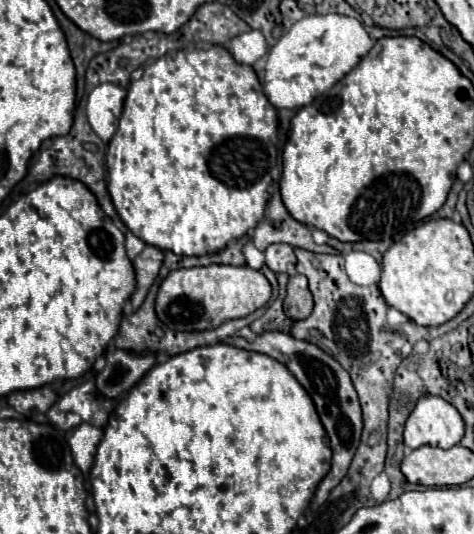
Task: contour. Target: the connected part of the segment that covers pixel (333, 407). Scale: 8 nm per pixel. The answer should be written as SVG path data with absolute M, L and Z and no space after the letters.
M261 332L257 334L255 340L245 340L241 336L229 336L225 338L227 344L233 344L237 348L245 348L245 350L255 350L261 354L267 354L275 360L279 360L281 364L285 364L289 368L289 372L299 380L299 384L307 390L307 394L311 396L317 414L323 422L323 428L329 436L329 444L333 450L333 458L331 458L331 470L329 474L321 480L315 500L312 500L311 507L314 512L327 500L329 492L345 478L349 464L353 460L353 454L359 446L359 438L361 438L361 428L363 428L363 420L361 420L361 408L359 408L359 398L357 392L353 388L351 376L347 374L347 370L341 368L341 364L337 364L337 360L333 360L333 356L329 356L327 352L321 352L321 348L317 348L315 344L309 344L307 340L297 340L291 334L285 332Z

